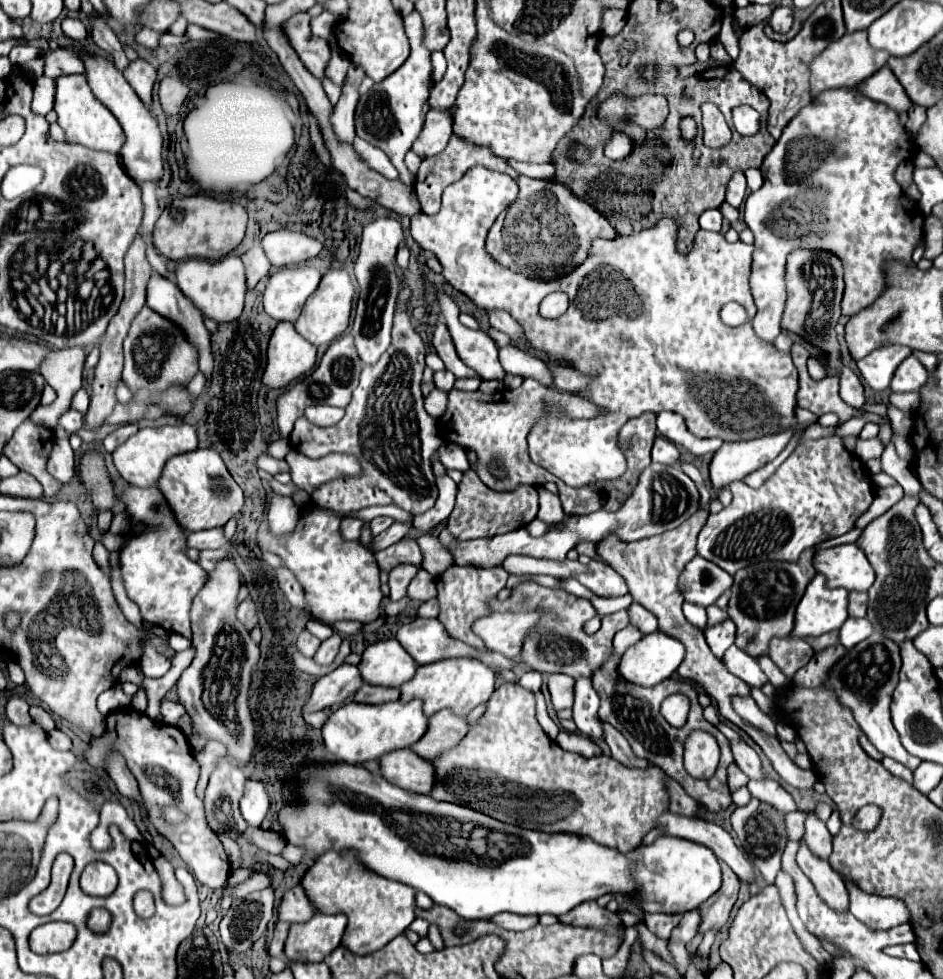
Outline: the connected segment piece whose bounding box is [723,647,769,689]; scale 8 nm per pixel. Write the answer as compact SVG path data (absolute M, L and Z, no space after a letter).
M731 647L729 655L725 655L723 661L725 661L725 665L729 667L729 671L733 675L743 679L751 687L761 689L769 681L767 675L763 673L763 669L759 667L759 661L755 657L751 657L751 655L747 655L745 651L737 649L737 647Z

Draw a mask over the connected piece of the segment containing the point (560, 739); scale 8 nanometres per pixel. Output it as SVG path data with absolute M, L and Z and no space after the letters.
M563 731L557 735L555 739L565 751L573 751L573 753L579 753L585 757L585 739L579 739L579 733L569 733L569 731Z

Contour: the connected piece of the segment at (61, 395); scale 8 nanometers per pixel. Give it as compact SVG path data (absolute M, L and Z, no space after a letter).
M85 347L53 349L47 355L45 363L41 365L41 375L57 391L57 399L47 407L37 407L37 413L31 415L31 421L35 425L57 427L57 419L63 415L63 411L69 409L71 397L83 385L85 357Z

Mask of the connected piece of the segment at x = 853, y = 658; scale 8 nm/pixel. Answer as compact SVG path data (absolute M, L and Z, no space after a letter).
M873 633L865 641L851 647L829 669L829 675L823 681L823 685L829 687L835 693L835 697L839 699L839 703L853 713L861 731L869 737L869 741L885 757L891 757L891 759L903 763L905 767L909 767L913 771L913 769L917 769L921 759L917 759L917 757L913 757L905 751L905 747L899 741L899 735L897 735L895 727L891 725L891 715L889 715L891 701L893 701L893 691L899 683L899 669L901 669L901 647L893 641L887 641L883 635Z

